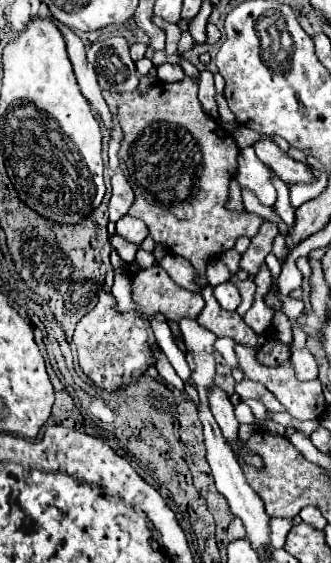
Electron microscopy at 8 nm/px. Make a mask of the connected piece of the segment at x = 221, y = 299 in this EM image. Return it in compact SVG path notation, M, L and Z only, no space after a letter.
M230 281L222 283L222 285L216 285L214 287L214 297L220 303L220 307L226 309L226 311L236 311L236 307L242 303L236 285L230 283Z

